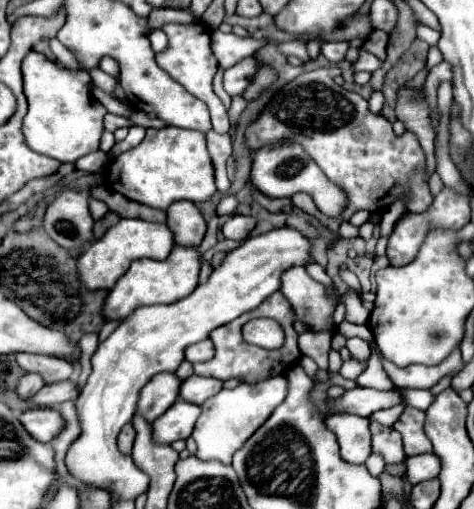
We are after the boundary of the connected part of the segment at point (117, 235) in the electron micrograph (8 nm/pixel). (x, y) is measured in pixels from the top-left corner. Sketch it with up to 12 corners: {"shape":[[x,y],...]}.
{"shape":[[121,219],[77,259],[89,291],[111,291],[135,259],[165,259],[165,223]]}

